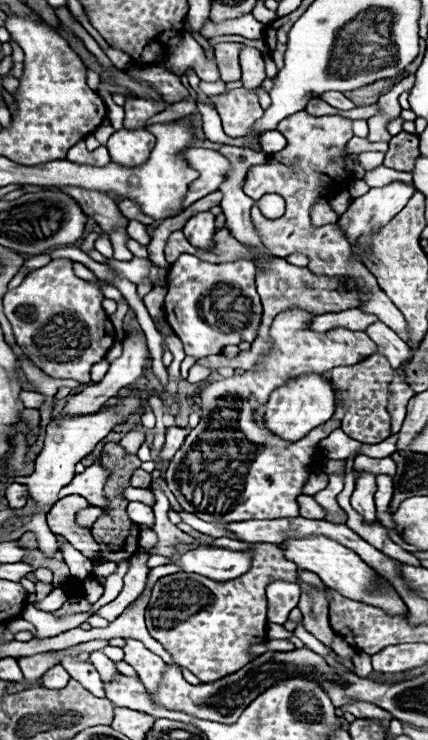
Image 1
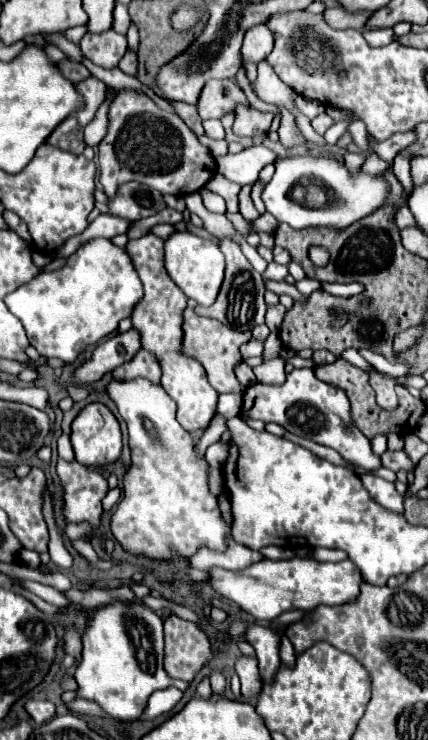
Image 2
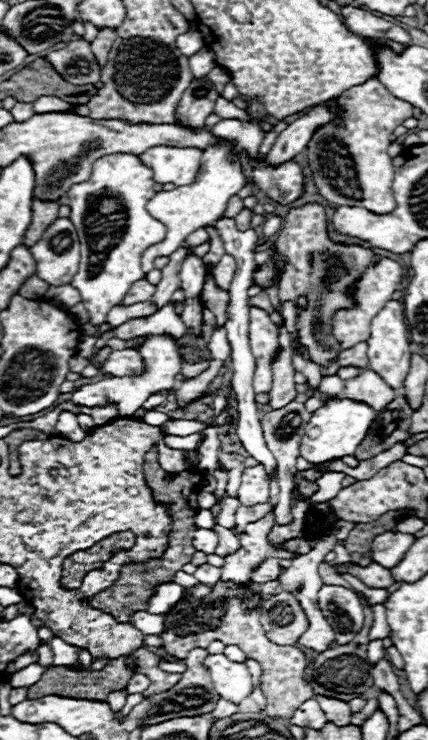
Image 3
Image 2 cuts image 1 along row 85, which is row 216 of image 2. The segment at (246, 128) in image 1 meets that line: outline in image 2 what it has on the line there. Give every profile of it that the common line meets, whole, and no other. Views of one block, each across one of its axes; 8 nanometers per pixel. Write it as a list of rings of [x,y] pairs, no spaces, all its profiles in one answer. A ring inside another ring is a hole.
[[[264,212],[258,220],[254,220],[254,228],[262,230],[262,232],[274,232],[276,230],[276,220],[274,220],[272,214]]]

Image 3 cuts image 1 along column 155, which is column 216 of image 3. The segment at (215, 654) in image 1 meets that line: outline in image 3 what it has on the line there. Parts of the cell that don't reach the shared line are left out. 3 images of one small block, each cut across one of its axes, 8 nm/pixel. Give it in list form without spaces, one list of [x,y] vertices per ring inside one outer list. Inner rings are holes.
[[[218,582],[212,590],[206,586],[196,586],[190,588],[190,598],[180,600],[168,614],[166,614],[166,624],[168,632],[160,634],[164,644],[162,648],[166,650],[168,656],[176,660],[184,660],[188,650],[194,646],[208,646],[212,640],[222,640],[224,644],[238,644],[248,658],[254,658],[262,666],[262,692],[266,698],[266,708],[264,712],[268,716],[280,716],[288,718],[300,704],[308,698],[314,696],[310,682],[304,678],[304,668],[308,666],[308,660],[302,650],[298,648],[282,648],[272,644],[258,620],[260,610],[254,610],[246,614],[246,600],[254,594],[256,584],[242,588],[236,584],[224,584]]]

